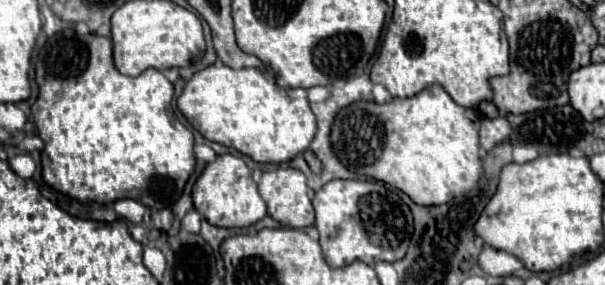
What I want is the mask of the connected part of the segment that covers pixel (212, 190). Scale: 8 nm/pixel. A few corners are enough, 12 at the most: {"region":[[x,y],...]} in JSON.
{"region":[[235,154],[205,166],[193,204],[209,224],[251,226],[267,214]]}

